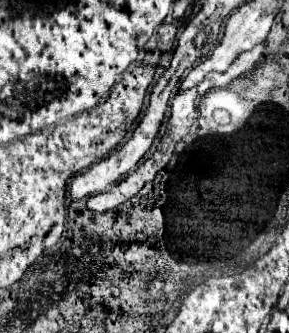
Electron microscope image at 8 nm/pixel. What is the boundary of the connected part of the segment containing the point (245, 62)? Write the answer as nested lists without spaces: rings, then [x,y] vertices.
[[[254,46],[250,52],[240,54],[240,56],[234,60],[234,64],[232,64],[232,68],[230,68],[228,72],[224,72],[224,74],[220,74],[220,76],[204,78],[202,82],[232,82],[232,78],[234,78],[236,74],[244,74],[244,72],[248,72],[248,70],[252,70],[252,68],[256,66],[258,58],[262,56],[262,48],[264,48],[264,46]]]

